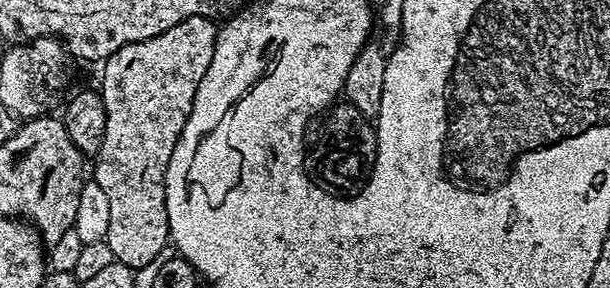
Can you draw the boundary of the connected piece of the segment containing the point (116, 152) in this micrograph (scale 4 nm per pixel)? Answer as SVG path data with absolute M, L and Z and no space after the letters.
M191 16L187 20L167 28L167 32L159 32L159 36L151 36L147 40L139 40L135 44L127 44L123 48L119 48L119 52L115 52L104 63L103 69L105 71L101 74L99 93L107 108L107 136L103 136L103 148L99 148L99 152L95 156L97 167L94 170L92 167L91 178L92 181L99 184L99 188L103 188L103 193L107 195L107 205L111 207L111 220L107 223L107 236L104 242L111 248L114 259L122 262L134 272L142 270L144 266L154 265L166 253L166 251L164 252L165 245L167 247L170 245L167 204L165 203L165 173L167 172L167 164L171 160L171 152L175 152L175 144L183 132L183 124L187 124L187 116L191 116L191 108L195 100L195 92L199 88L199 80L203 80L203 76L207 76L207 68L211 68L211 56L215 56L218 29L218 23L212 18Z

